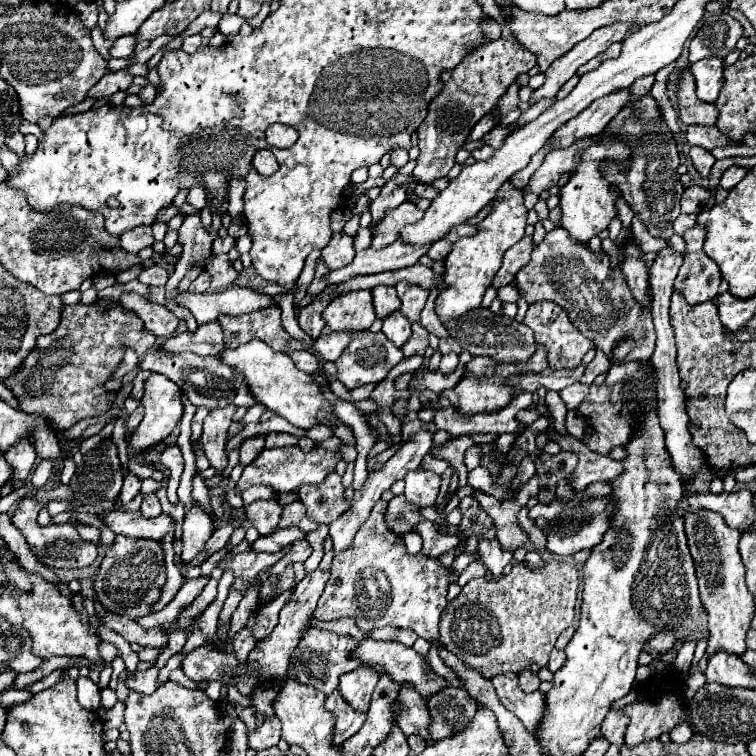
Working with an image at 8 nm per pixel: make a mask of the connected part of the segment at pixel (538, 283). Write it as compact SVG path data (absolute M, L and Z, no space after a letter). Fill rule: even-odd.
M554 228L546 234L540 246L532 250L532 260L526 268L522 268L516 276L516 284L528 304L550 300L558 306L562 306L572 324L594 342L596 350L602 350L608 360L612 362L612 346L620 342L620 338L632 338L636 346L632 348L632 354L624 358L628 360L650 360L656 332L652 324L650 310L644 310L644 306L636 306L636 300L632 298L632 292L628 290L628 284L624 282L624 274L620 274L620 254L618 264L610 266L610 256L606 252L592 252L590 246L580 246L580 242L572 242L568 238L568 232L564 228Z

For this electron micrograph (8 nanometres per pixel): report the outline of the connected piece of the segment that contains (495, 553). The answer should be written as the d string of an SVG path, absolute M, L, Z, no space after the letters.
M480 538L478 552L480 552L480 556L482 556L486 568L488 568L494 576L500 576L502 570L504 570L504 566L510 564L510 560L512 560L512 552L510 552L510 550L504 550L496 538L494 538L494 540Z

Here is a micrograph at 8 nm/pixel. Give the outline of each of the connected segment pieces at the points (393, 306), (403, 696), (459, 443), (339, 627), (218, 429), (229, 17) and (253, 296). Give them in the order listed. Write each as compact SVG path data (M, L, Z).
M376 286L372 290L374 296L374 310L376 310L376 318L384 320L386 314L392 314L400 308L400 298L394 290L394 286Z
M404 684L400 688L398 704L400 704L400 708L404 708L404 710L398 712L398 726L400 726L400 730L406 736L416 734L416 736L422 736L424 740L430 742L430 724L432 724L432 718L428 714L426 700L420 698L420 694L412 686Z
M470 434L470 436L458 436L458 438L454 438L452 442L434 448L432 454L434 454L436 458L444 458L444 460L452 462L452 466L454 466L458 474L458 489L461 489L466 486L468 476L468 471L464 464L464 452L466 452L470 446L484 444L484 442L494 442L496 438L498 438L498 434Z
M312 617L311 627L320 630L330 630L330 632L338 632L338 634L350 634L350 636L356 638L358 642L370 638L368 634L364 634L364 632L356 626L354 618L342 618L342 620L336 620L336 622L318 622L318 619Z
M236 406L216 408L204 420L204 432L200 442L206 458L210 460L210 466L216 468L216 474L222 474L222 470L228 466L226 442L228 442L228 428L232 424L234 412L236 412Z
M224 14L218 22L218 30L224 34L224 42L232 42L232 36L238 34L240 26L247 22L246 18L236 16L236 14Z
M228 288L224 292L190 294L174 290L174 302L188 308L198 324L214 322L218 314L246 314L270 306L274 300L266 294L258 294L250 288Z

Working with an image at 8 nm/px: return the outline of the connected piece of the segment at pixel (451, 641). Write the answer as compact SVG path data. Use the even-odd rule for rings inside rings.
M558 560L544 562L542 568L528 568L522 562L514 564L512 572L500 580L474 578L444 608L440 620L440 642L444 648L456 654L466 666L484 674L484 678L520 670L538 672L548 664L550 650L554 648L560 632L566 630L574 620L576 592L578 592L578 568L574 564Z

